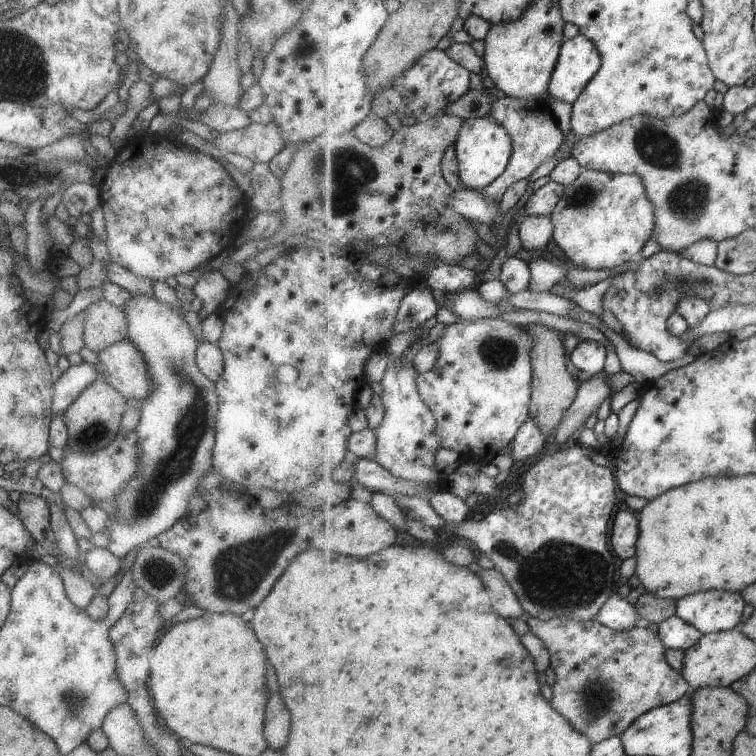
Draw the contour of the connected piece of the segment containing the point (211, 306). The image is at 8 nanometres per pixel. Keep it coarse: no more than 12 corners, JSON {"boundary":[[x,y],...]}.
{"boundary":[[221,270],[198,278],[193,291],[202,300],[200,321],[220,311],[230,288]]}

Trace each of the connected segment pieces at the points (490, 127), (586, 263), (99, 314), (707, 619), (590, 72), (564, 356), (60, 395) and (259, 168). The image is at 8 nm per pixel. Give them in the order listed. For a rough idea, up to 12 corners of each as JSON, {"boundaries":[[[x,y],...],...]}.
{"boundaries":[[[490,115],[467,120],[455,146],[467,189],[506,173],[512,136]],[[586,169],[552,214],[592,270],[639,257],[658,208],[640,174]],[[123,308],[84,309],[84,345],[94,353],[128,339]],[[710,589],[677,601],[677,615],[706,633],[742,622],[747,599]],[[583,33],[567,40],[551,95],[575,104],[603,55]],[[527,329],[535,379],[531,418],[552,439],[587,380],[568,368],[564,333]],[[85,361],[53,382],[52,416],[64,416],[99,378]],[[268,163],[250,172],[253,211],[283,208],[282,184]]]}

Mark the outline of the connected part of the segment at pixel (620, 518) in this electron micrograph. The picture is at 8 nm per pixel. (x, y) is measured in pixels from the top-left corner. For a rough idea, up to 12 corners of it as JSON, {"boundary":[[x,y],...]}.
{"boundary":[[618,513],[612,545],[622,559],[639,554],[640,518]]}

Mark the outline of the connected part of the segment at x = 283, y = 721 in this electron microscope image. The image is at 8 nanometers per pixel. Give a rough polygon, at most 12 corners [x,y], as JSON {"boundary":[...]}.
{"boundary":[[280,694],[266,710],[265,736],[278,752],[290,734],[290,710]]}

